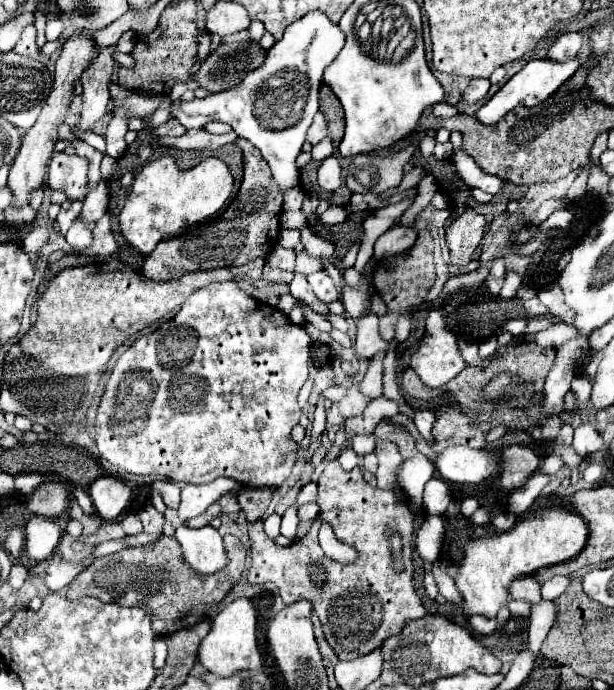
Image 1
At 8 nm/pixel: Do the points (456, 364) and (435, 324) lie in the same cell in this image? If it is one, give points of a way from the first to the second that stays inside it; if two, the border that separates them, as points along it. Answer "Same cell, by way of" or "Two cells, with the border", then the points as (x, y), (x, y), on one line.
Same cell, by way of (457, 363)

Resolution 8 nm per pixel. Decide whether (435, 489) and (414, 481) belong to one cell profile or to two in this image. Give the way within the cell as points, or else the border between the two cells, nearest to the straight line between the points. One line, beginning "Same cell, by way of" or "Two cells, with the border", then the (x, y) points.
Two cells, with the border (422, 512), (423, 491), (426, 482), (428, 482), (428, 480), (431, 480), (436, 475)

